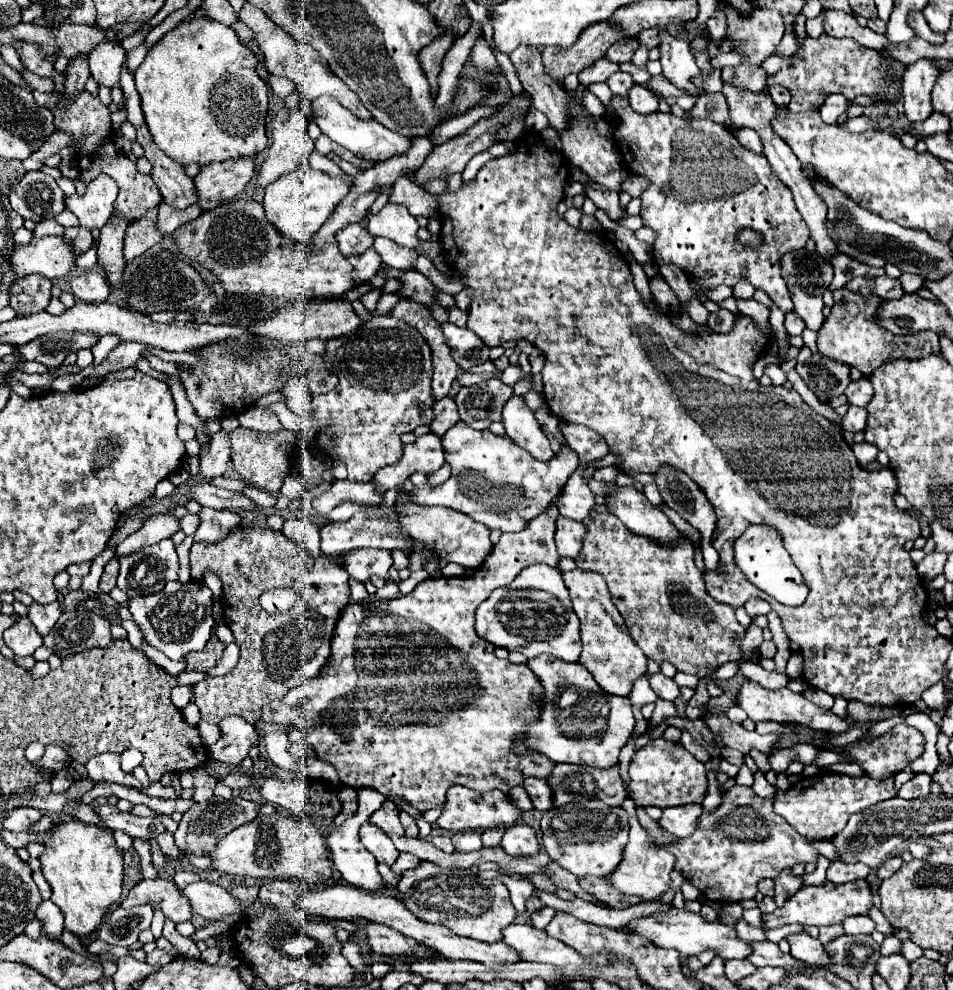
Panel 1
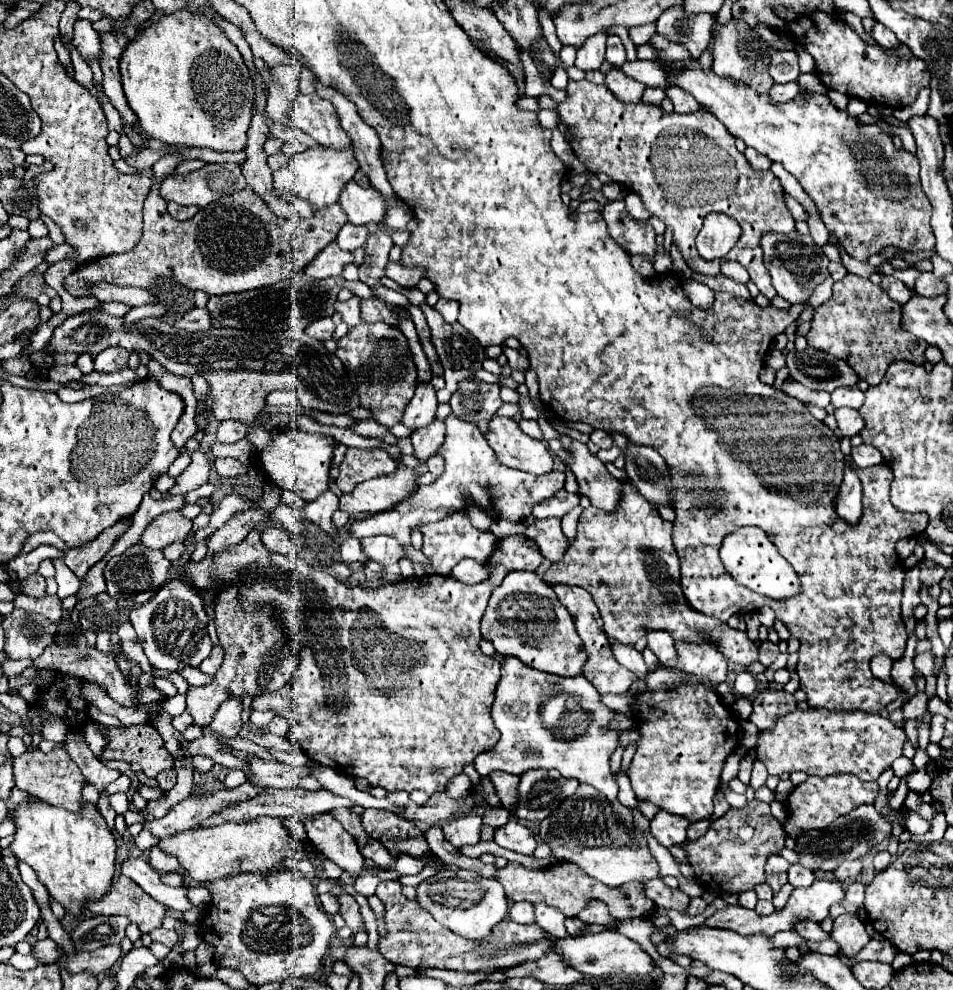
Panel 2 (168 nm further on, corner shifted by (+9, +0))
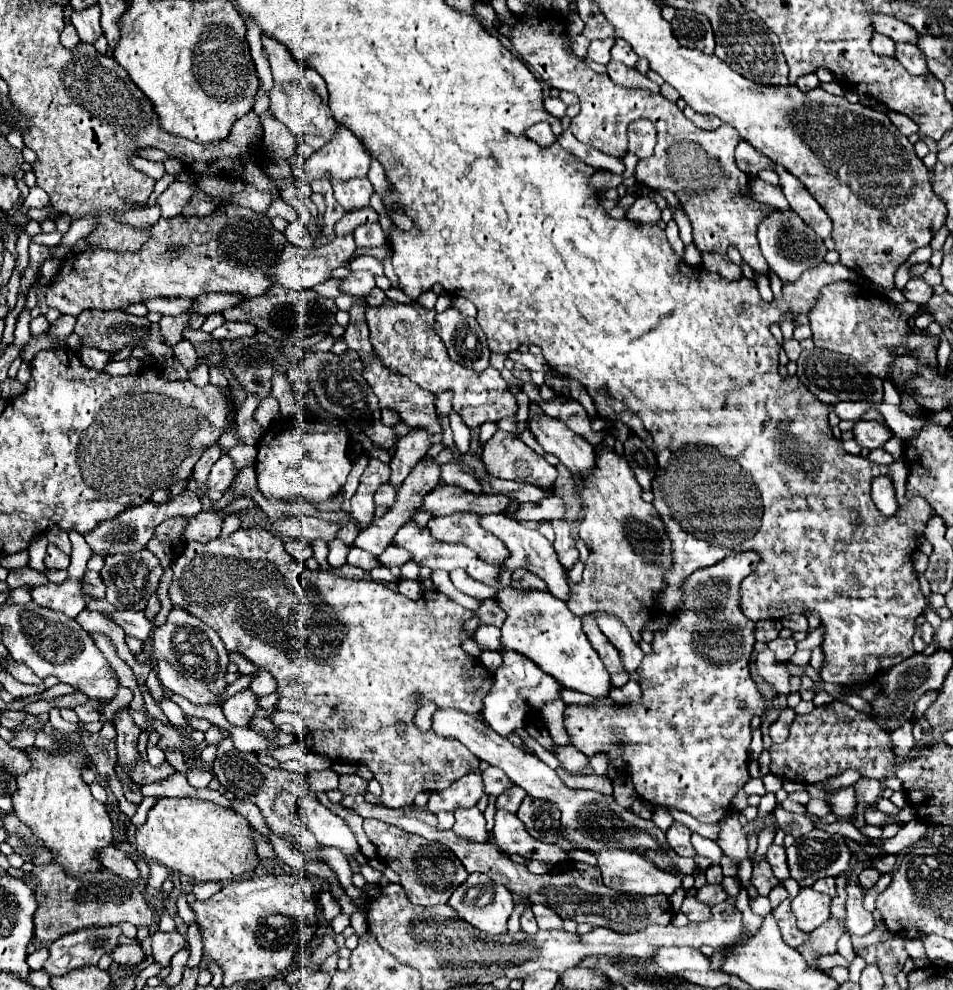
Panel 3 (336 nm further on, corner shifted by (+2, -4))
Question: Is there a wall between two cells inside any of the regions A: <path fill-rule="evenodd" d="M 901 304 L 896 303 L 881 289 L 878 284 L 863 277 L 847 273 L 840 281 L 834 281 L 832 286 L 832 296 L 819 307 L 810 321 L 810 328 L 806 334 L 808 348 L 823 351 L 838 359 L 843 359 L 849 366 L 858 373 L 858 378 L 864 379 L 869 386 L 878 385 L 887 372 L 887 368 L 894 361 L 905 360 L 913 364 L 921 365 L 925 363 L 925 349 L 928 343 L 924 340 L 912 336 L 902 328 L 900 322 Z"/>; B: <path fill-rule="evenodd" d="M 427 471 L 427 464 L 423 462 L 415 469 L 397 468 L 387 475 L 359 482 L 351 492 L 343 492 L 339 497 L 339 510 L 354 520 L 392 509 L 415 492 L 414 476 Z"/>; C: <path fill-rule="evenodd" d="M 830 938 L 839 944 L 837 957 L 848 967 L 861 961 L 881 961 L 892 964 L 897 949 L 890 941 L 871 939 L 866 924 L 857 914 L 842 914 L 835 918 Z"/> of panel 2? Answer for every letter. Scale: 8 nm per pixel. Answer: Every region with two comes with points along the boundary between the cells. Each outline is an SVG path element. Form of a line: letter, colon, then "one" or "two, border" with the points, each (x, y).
A: one
B: one
C: two, border (870, 938), (850, 958), (838, 954)

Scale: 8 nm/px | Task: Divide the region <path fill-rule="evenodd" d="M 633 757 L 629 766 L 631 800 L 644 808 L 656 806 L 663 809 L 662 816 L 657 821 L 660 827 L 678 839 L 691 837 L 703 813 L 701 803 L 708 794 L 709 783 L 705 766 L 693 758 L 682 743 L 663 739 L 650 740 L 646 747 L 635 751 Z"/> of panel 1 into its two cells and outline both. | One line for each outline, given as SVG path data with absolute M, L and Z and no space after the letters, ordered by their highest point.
M653 740L646 747L635 751L629 766L630 798L635 804L656 806L660 809L677 807L679 805L701 804L708 794L708 778L704 765L693 758L692 753L680 742Z
M701 804L679 805L664 809L657 822L665 831L669 831L678 839L684 839L695 833L702 813Z

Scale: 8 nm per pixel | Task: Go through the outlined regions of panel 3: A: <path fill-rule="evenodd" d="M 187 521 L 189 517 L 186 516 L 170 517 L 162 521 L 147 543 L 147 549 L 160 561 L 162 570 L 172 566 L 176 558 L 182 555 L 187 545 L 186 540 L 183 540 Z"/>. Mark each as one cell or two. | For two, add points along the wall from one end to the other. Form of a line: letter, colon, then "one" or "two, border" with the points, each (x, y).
A: one

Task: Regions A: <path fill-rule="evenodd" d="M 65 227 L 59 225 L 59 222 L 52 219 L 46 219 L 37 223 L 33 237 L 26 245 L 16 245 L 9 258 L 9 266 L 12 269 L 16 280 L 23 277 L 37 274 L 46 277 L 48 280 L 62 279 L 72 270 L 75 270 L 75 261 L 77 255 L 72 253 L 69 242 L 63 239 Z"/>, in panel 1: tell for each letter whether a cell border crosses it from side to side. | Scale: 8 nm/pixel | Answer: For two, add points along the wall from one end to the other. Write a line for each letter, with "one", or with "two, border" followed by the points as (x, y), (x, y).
A: two, border (34, 236), (48, 236), (62, 236)

